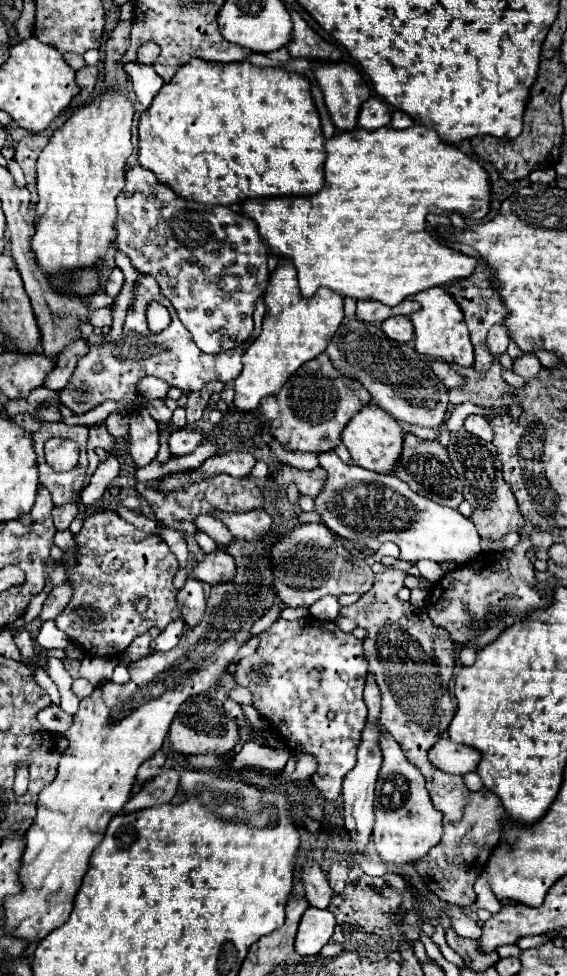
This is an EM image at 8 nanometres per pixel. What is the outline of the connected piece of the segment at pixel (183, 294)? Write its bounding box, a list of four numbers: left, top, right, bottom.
[116,166,270,354]

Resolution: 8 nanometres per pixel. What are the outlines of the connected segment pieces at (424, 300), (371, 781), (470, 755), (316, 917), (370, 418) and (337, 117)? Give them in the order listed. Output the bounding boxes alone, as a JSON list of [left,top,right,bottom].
[[410,286,474,366],[342,726,382,846],[428,740,480,774],[296,908,336,956],[342,404,402,472],[312,64,370,130]]

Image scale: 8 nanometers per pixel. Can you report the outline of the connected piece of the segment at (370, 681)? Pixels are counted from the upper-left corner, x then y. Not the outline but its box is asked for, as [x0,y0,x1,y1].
[364,676,380,726]

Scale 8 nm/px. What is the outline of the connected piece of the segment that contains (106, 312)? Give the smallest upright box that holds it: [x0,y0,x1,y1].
[90,308,112,328]

